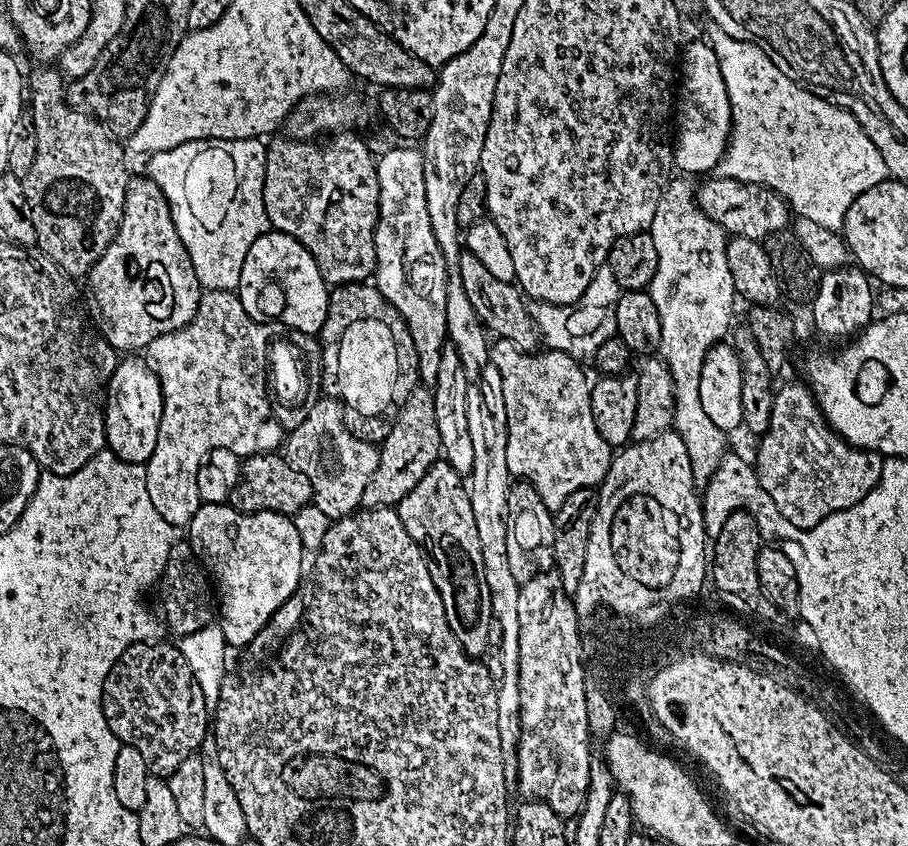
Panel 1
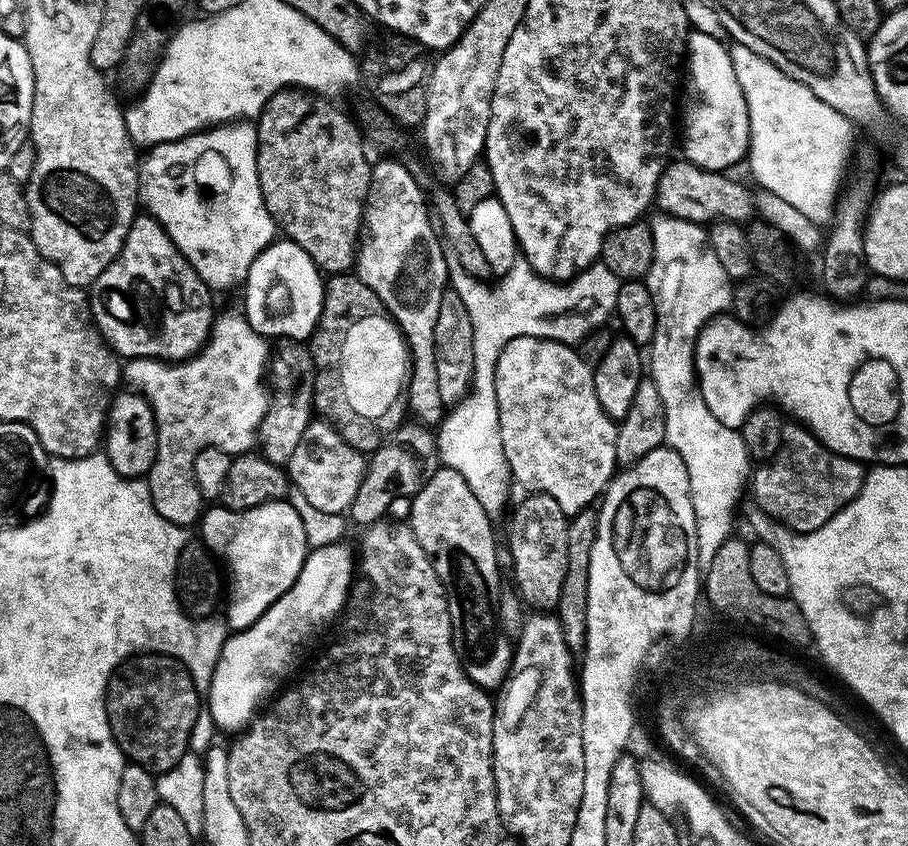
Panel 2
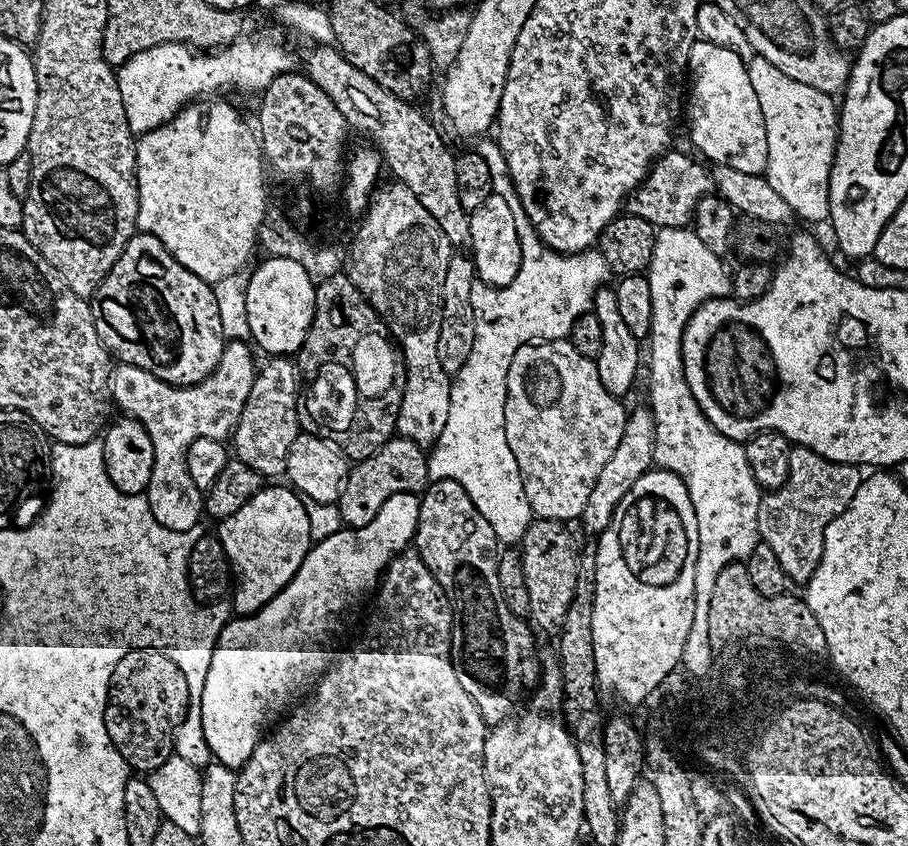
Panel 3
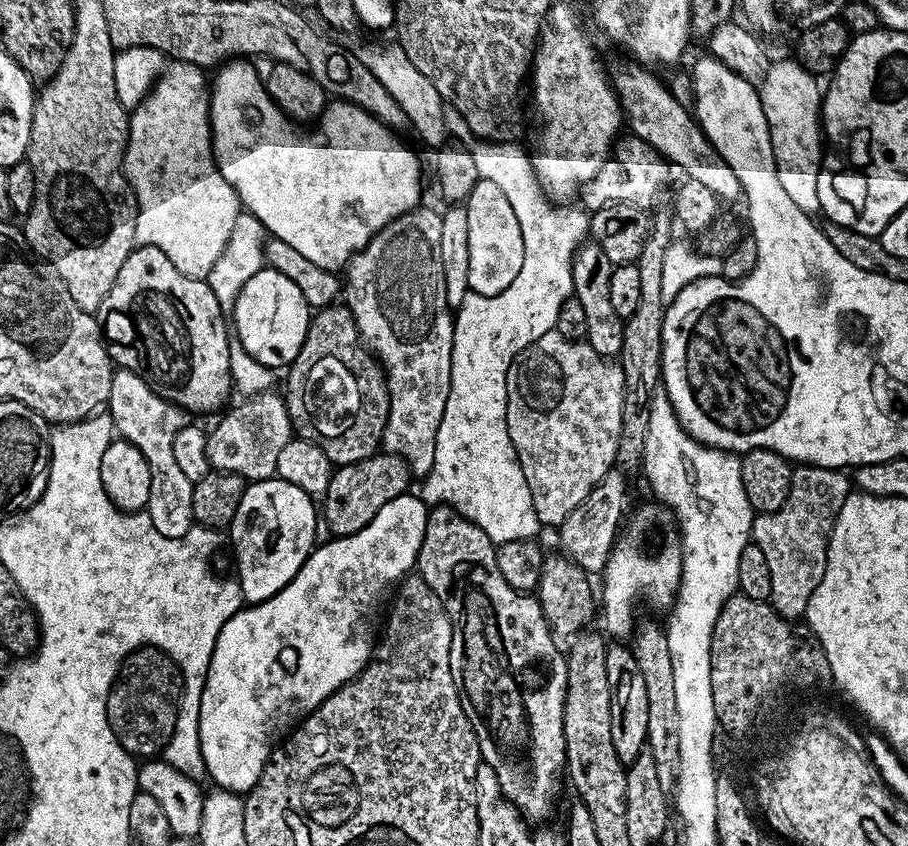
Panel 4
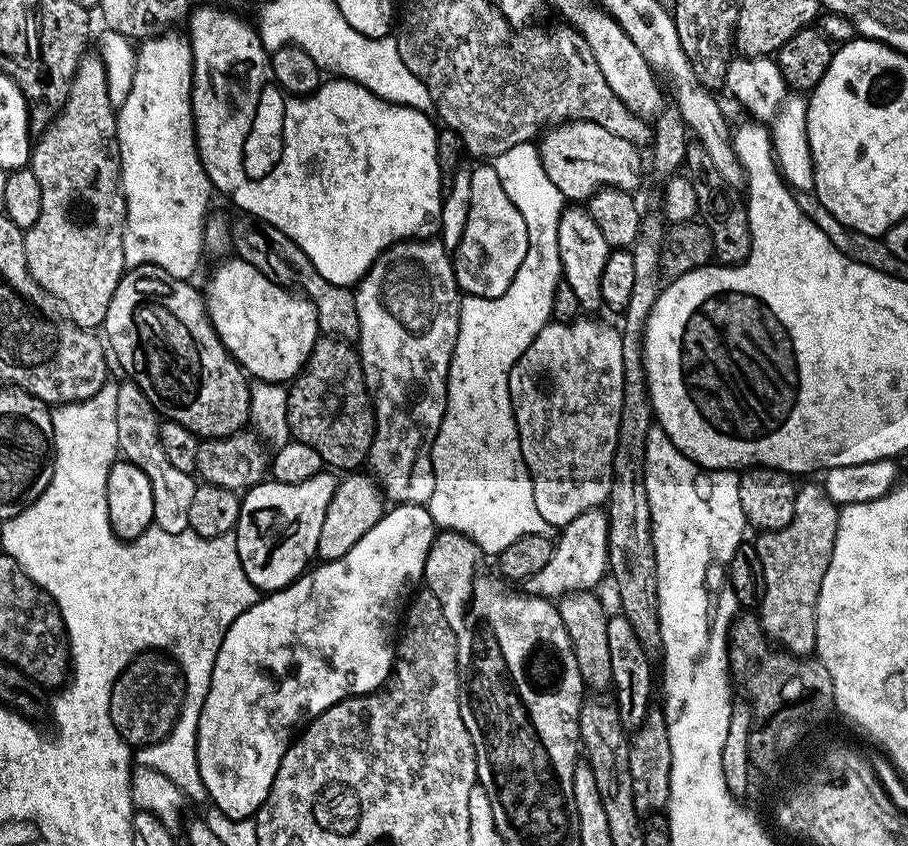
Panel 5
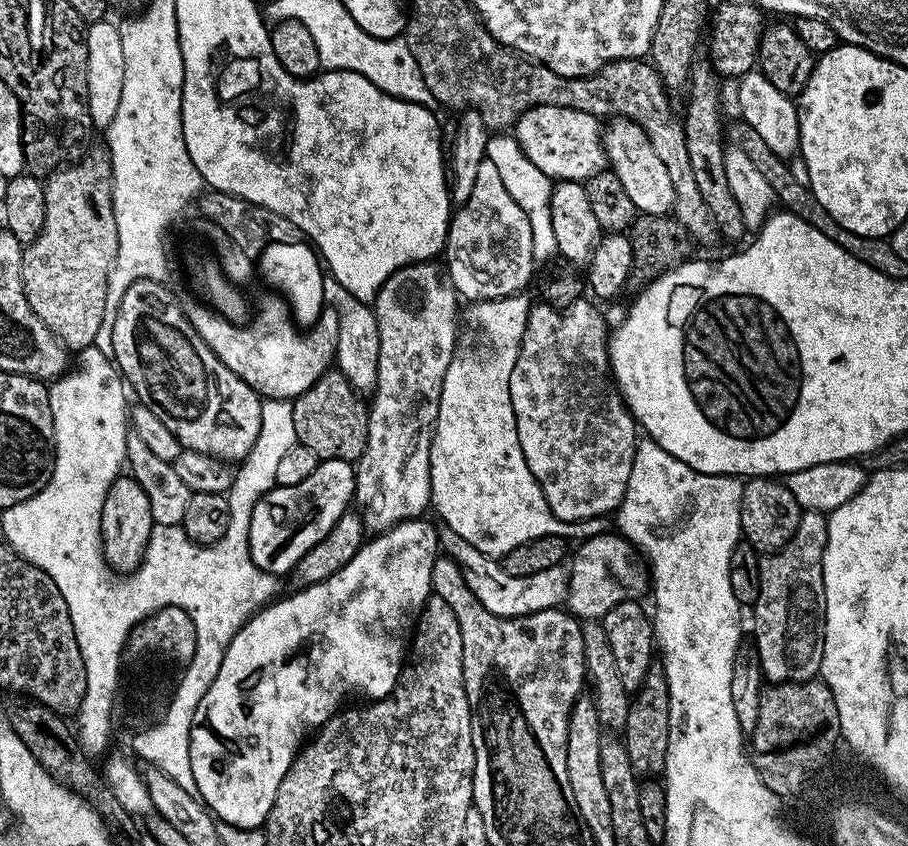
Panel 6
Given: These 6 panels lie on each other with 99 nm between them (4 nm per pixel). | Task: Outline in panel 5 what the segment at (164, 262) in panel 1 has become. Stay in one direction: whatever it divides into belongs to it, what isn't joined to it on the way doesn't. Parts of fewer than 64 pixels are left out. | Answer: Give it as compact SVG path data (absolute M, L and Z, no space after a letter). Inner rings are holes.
M143 264L137 268L128 268L110 298L110 306L106 310L106 318L102 325L102 332L106 337L107 347L110 349L114 360L114 355L116 355L117 362L124 367L125 373L123 375L127 377L127 379L133 380L134 383L140 387L142 394L146 394L146 398L152 403L152 407L156 409L157 413L159 413L164 420L178 422L182 426L189 428L195 436L201 438L232 436L235 432L241 431L250 420L248 415L248 411L250 410L250 380L244 369L236 363L235 358L229 354L224 343L218 338L218 334L214 330L214 326L208 317L208 307L204 304L201 289L199 287L196 289L194 285L195 283L187 280L179 280L170 274L166 274L166 270L162 270L153 264Z

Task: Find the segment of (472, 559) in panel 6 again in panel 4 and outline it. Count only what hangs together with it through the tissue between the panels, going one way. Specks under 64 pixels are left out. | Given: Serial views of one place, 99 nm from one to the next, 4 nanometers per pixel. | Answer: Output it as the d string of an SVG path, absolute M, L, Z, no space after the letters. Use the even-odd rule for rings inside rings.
M619 470L607 472L602 482L598 482L598 486L594 486L594 490L590 490L582 503L558 526L563 551L589 574L603 573L608 565L616 537L621 533L629 511L628 480L629 477Z

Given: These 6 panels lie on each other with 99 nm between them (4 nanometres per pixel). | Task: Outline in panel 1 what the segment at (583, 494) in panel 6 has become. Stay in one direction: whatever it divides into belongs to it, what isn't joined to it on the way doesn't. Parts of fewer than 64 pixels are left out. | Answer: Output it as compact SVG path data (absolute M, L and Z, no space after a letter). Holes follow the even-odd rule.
M497 339L490 348L490 364L500 375L500 396L504 399L502 418L508 423L506 442L506 466L513 477L530 483L538 490L540 500L549 512L556 513L574 494L574 490L596 488L604 480L608 467L612 465L613 445L607 444L594 422L590 406L592 384L583 372L581 361L565 352L555 350L523 352L514 342Z

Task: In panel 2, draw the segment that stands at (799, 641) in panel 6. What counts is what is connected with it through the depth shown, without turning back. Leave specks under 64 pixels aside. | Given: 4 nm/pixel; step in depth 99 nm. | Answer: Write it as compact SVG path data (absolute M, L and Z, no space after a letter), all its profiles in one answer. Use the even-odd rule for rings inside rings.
M799 422L785 423L780 451L771 460L761 463L757 468L760 469L757 472L755 469L750 476L750 492L751 495L752 492L756 495L755 503L773 520L785 524L793 532L805 534L830 522L834 514L842 511L858 495L864 485L866 471L861 461L851 460L845 456L839 456L837 452L831 452L813 432L809 432Z

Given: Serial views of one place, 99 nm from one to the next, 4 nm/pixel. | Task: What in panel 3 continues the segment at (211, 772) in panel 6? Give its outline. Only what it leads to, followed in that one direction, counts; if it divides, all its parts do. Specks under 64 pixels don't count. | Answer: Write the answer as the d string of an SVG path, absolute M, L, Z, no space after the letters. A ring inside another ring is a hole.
M415 492L386 498L382 510L366 526L344 526L341 532L332 532L325 540L317 539L292 575L292 581L269 604L251 614L229 619L216 639L214 658L210 658L210 670L206 670L206 686L202 686L202 726L209 749L219 763L239 770L250 758L254 746L293 707L292 699L303 688L311 689L332 667L337 655L336 639L343 634L344 623L355 614L363 596L379 585L390 561L415 541L419 509L420 496Z

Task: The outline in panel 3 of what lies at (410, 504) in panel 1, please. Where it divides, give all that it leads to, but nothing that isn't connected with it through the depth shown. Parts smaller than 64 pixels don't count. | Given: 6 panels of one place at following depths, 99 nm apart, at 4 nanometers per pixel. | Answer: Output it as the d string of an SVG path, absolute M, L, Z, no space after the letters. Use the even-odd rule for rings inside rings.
M434 480L429 483L420 496L420 509L416 519L416 539L414 544L419 551L422 562L426 562L426 566L432 571L433 578L442 586L442 590L448 599L448 605L452 607L452 665L454 666L454 674L458 674L458 682L462 682L463 688L466 689L466 694L470 694L470 698L474 698L485 725L495 726L505 719L506 712L504 712L504 708L510 707L519 698L524 684L530 683L529 685L531 685L537 679L538 660L536 664L536 640L532 637L533 629L530 627L529 621L515 616L510 610L510 606L506 606L506 598L502 598L502 586L498 586L498 574L496 573L498 541L494 530L490 526L490 522L486 522L486 518L482 518L482 514L478 514L474 502L470 502L470 494L466 494L466 490L462 490L462 486L458 486L458 482L453 480Z

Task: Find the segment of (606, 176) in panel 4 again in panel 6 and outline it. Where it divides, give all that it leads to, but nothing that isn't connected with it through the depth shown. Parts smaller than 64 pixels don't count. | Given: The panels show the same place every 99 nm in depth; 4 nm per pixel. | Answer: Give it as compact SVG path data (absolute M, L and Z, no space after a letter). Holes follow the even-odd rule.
M534 106L523 112L514 125L520 149L546 174L549 180L589 180L596 172L605 171L608 156L604 150L602 124L599 119L566 106Z

